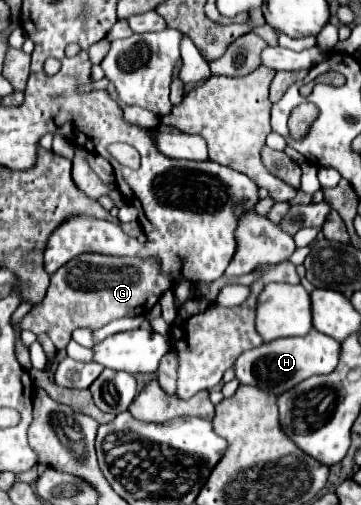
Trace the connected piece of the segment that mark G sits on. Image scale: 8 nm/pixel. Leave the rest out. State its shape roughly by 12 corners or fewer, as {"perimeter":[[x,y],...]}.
{"perimeter":[[84,252],[20,328],[72,330],[146,316],[172,278],[156,258]]}

